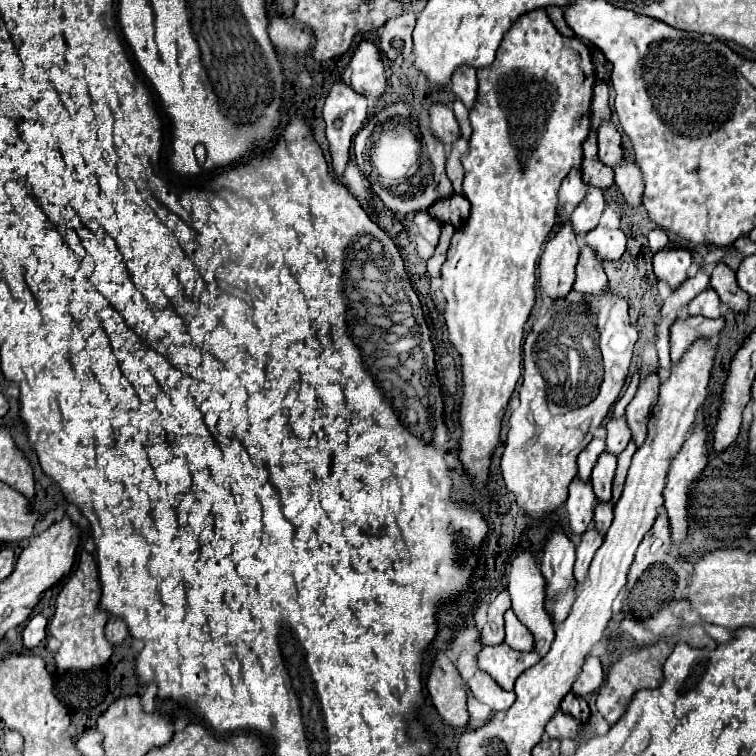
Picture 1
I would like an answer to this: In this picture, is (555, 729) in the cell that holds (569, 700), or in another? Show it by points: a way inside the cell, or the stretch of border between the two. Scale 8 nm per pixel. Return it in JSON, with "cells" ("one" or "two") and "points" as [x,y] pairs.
{"cells":"two","points":[[561,711],[565,712],[566,714],[569,714],[570,716],[572,716],[573,719],[576,719],[580,723]]}

